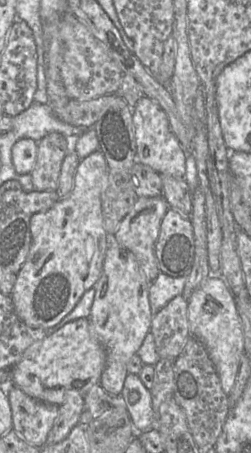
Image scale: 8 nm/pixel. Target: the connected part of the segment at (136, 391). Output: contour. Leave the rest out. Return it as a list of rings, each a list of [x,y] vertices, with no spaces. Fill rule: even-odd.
[[[132,373],[126,375],[120,395],[125,400],[125,405],[133,425],[133,437],[134,432],[141,433],[156,429],[156,417],[152,408],[151,392],[145,387],[138,375]]]

